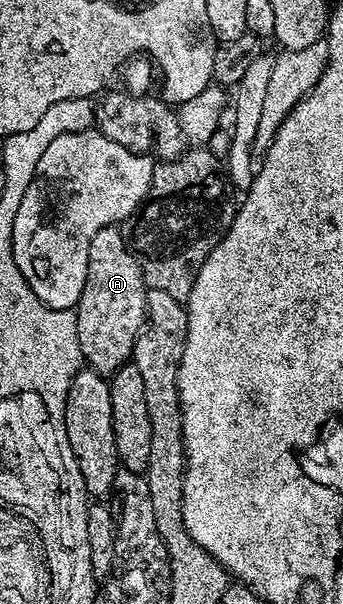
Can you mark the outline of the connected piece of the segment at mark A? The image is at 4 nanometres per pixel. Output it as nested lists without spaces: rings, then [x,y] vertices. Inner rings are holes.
[[[120,225],[99,228],[91,240],[87,280],[77,301],[77,335],[81,357],[102,376],[112,376],[134,357],[137,338],[146,327],[148,293],[145,272]]]

